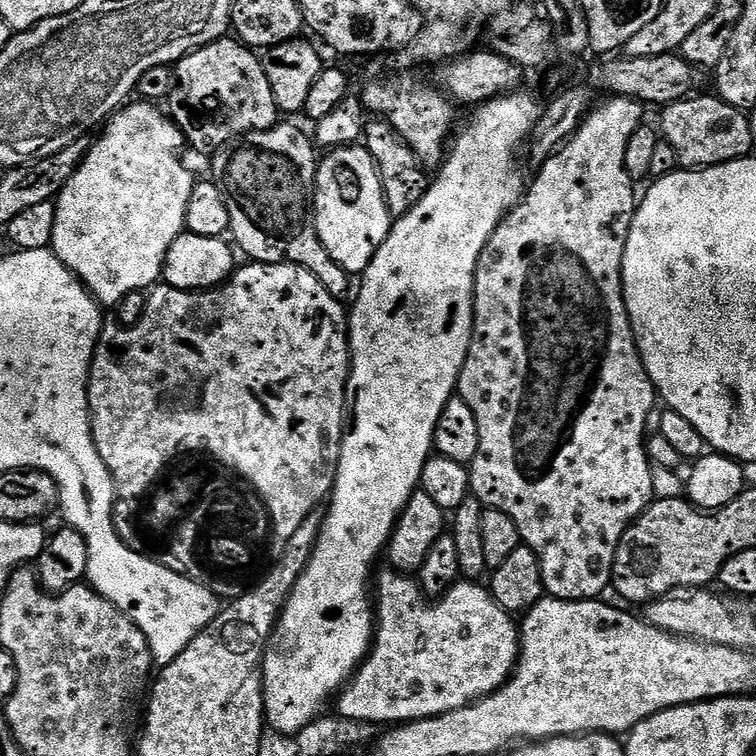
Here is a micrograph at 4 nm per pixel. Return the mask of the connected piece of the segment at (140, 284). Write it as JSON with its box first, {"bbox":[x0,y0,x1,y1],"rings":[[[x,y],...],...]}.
{"bbox":[52,103,194,306],"rings":[[[125,103],[103,125],[96,145],[85,151],[84,160],[54,201],[52,253],[80,279],[101,306],[116,304],[131,292],[143,293],[161,279],[170,246],[186,231],[186,206],[190,206],[194,183],[191,170],[184,165],[184,133],[164,112],[156,109],[159,107],[155,103],[132,103]]]}

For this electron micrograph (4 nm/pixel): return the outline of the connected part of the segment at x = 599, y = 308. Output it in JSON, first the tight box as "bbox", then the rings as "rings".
{"bbox":[456,96,658,600],"rings":[[[626,96],[608,98],[605,104],[598,104],[585,115],[580,127],[547,160],[539,165],[540,173],[533,180],[531,177],[523,200],[505,215],[504,219],[500,221],[500,225],[494,230],[494,234],[490,234],[490,238],[486,242],[486,246],[476,263],[474,294],[472,295],[472,337],[470,338],[468,353],[466,354],[466,362],[462,366],[460,377],[456,383],[456,392],[464,399],[466,406],[470,406],[470,410],[474,410],[474,418],[478,421],[478,454],[473,458],[468,473],[472,483],[471,495],[475,496],[485,508],[497,508],[502,510],[502,514],[510,514],[510,518],[514,518],[523,547],[534,550],[534,554],[538,558],[540,569],[542,570],[542,582],[544,583],[545,593],[553,600],[594,600],[603,597],[605,595],[603,592],[609,591],[612,583],[612,567],[614,566],[614,558],[616,557],[616,551],[620,545],[622,534],[630,524],[634,523],[644,513],[654,499],[652,495],[653,465],[650,463],[646,451],[646,433],[648,432],[648,419],[657,407],[658,397],[656,395],[656,387],[652,385],[651,378],[646,374],[646,366],[642,362],[640,351],[636,348],[636,336],[632,332],[632,323],[628,317],[626,302],[624,301],[624,275],[622,274],[626,238],[630,234],[630,226],[632,225],[632,219],[636,213],[638,203],[637,185],[632,181],[630,174],[626,170],[626,145],[630,142],[630,134],[634,134],[634,130],[638,130],[645,123],[644,111],[646,111],[646,108],[641,101],[630,100]]]}

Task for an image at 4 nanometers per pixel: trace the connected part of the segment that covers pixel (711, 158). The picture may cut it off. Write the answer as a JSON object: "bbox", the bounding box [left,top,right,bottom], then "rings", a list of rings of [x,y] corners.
{"bbox":[658,94,752,170],"rings":[[[696,94],[663,105],[658,128],[663,143],[674,148],[677,165],[684,170],[695,170],[751,157],[752,124],[744,117],[747,115],[715,94],[704,95]]]}

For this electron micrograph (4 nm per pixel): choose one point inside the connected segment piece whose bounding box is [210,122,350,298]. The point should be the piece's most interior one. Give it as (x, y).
(266, 177)

